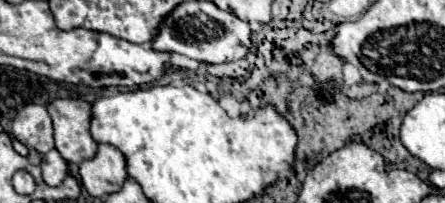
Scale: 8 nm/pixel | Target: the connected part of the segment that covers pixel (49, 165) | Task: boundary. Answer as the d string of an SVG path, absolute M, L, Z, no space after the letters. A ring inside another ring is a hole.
M50 149L50 153L46 153L42 157L40 169L42 169L44 181L50 187L56 187L56 185L60 185L64 181L66 173L68 173L68 163L62 159L62 155L56 149Z

